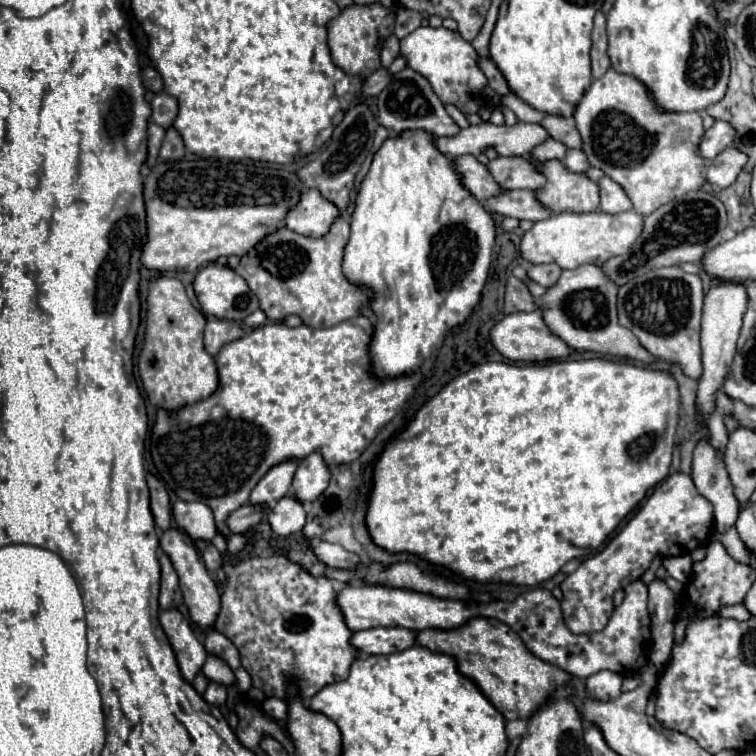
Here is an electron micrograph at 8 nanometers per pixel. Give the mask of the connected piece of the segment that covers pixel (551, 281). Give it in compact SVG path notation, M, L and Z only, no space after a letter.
M541 264L541 266L529 266L527 274L533 282L551 288L557 284L559 276L561 276L561 268L557 264Z

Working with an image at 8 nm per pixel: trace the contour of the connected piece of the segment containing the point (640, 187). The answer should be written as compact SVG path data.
M609 68L605 76L593 80L591 88L577 104L573 116L583 138L583 152L587 154L591 166L601 168L609 178L625 188L637 214L651 214L663 204L669 204L673 198L699 190L705 184L705 158L699 154L699 142L705 130L699 112L661 110L639 78L631 74L619 74Z

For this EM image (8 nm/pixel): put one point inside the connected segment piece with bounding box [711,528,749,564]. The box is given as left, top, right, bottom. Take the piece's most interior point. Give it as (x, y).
(731, 541)

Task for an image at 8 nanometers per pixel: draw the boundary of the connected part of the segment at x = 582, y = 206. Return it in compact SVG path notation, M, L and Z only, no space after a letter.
M547 160L541 166L547 184L535 194L557 212L593 212L599 206L599 184L585 172L571 172L559 160Z

